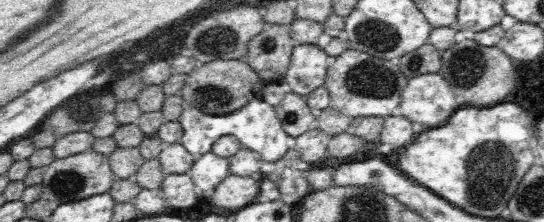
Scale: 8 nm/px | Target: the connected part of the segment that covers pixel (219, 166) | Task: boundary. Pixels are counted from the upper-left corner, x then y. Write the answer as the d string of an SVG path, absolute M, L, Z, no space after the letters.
M211 151L196 158L195 162L186 171L195 183L196 189L213 190L229 172L229 158L223 158Z

